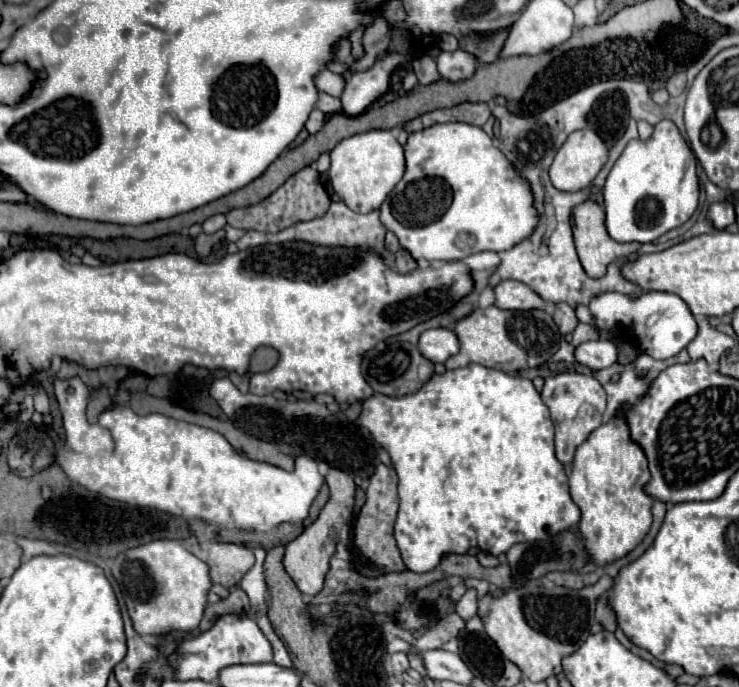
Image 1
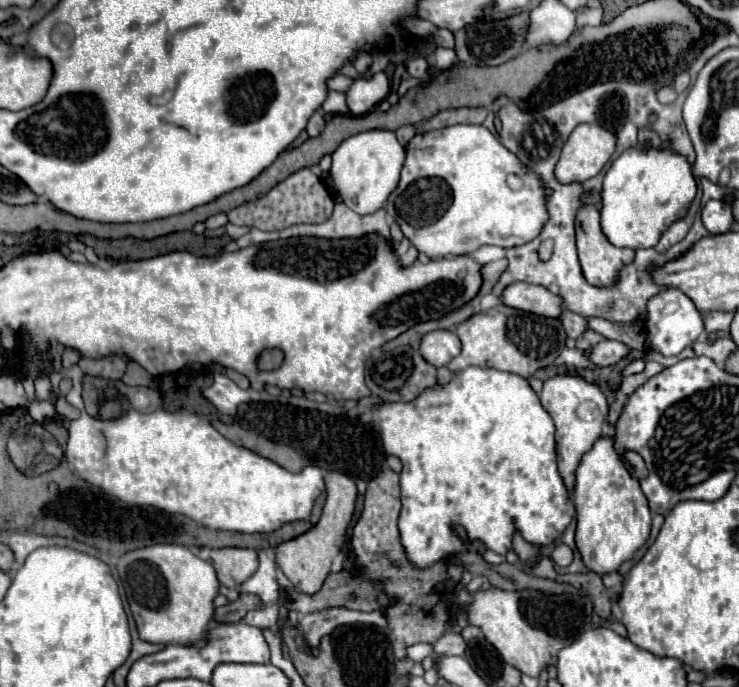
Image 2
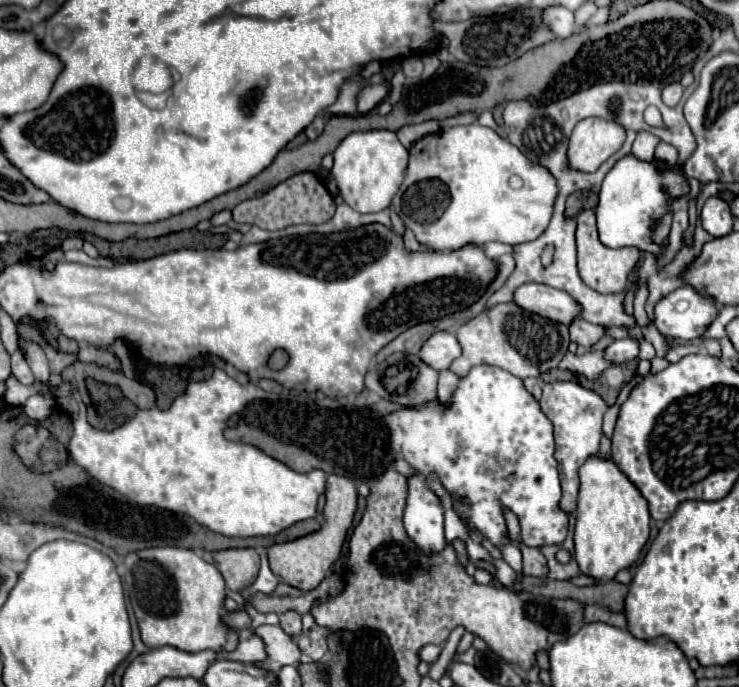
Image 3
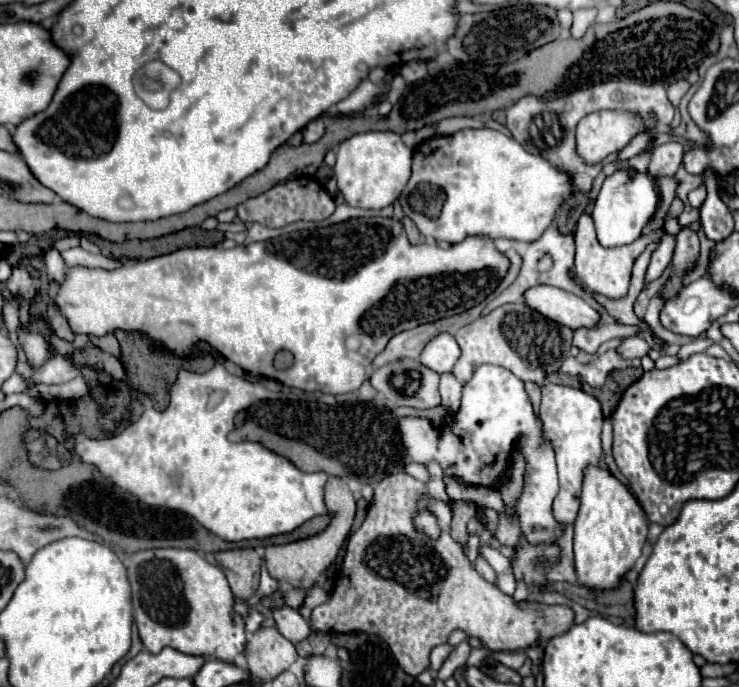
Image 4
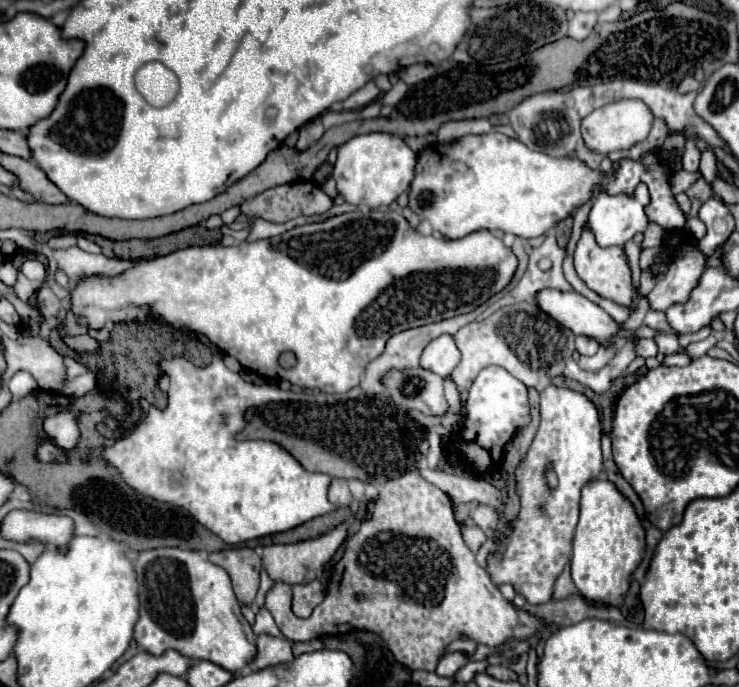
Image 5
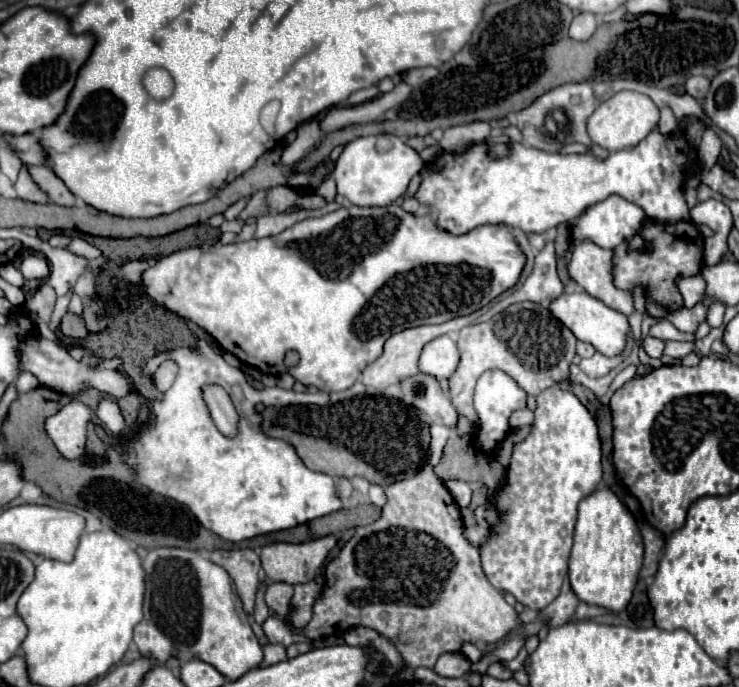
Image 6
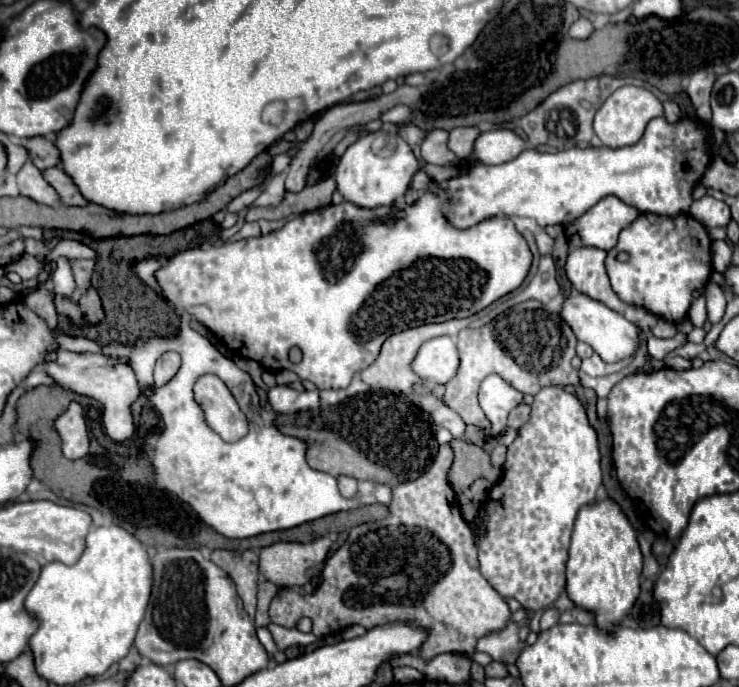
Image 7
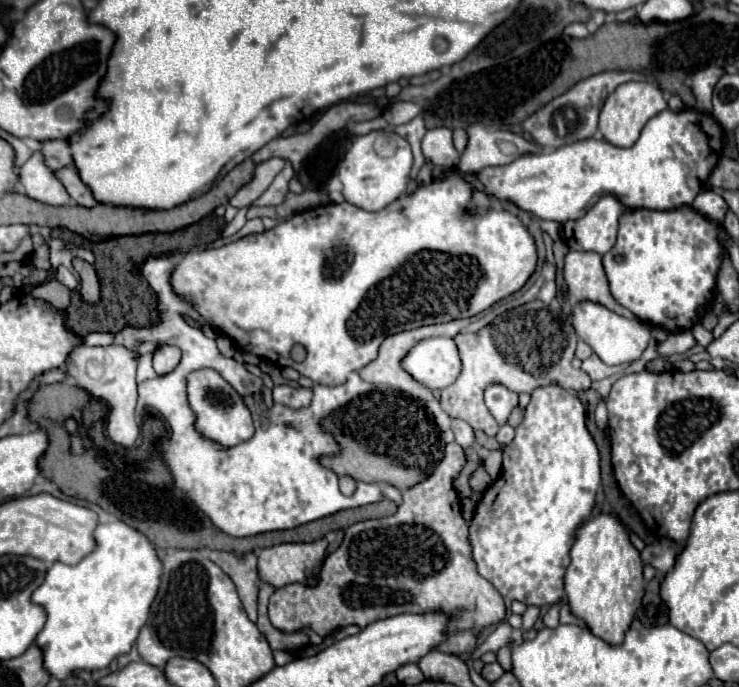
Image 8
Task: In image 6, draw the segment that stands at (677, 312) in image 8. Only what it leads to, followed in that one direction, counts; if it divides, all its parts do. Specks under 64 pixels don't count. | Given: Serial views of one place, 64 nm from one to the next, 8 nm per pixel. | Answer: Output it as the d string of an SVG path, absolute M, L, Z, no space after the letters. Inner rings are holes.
M648 220L644 228L640 230L640 236L646 240L648 248L642 252L628 252L626 242L620 244L614 250L614 274L616 274L616 286L622 290L632 290L634 284L640 284L646 288L648 294L652 294L658 302L662 302L666 308L676 310L682 306L682 298L674 286L674 280L678 274L690 276L696 274L704 260L702 260L702 236L692 226L692 222L678 222L678 224L660 224Z

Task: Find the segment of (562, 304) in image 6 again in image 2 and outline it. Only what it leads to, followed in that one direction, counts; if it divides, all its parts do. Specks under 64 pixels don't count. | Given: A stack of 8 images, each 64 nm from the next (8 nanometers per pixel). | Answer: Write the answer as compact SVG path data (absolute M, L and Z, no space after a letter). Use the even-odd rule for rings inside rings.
M526 282L510 284L508 288L504 288L500 298L502 298L502 304L510 308L548 316L548 318L558 318L562 312L562 300L556 294L548 292L542 286L534 286Z

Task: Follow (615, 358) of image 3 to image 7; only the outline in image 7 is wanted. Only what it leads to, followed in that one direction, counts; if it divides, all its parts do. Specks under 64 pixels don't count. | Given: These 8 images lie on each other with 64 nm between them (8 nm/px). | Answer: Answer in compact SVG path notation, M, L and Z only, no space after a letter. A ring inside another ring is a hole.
M678 332L674 338L670 338L670 340L660 340L660 338L654 338L654 336L650 336L648 338L648 354L652 356L652 358L656 358L656 360L662 360L668 352L672 352L674 348L678 348L678 346L682 346L686 342L686 334L682 334L682 332Z

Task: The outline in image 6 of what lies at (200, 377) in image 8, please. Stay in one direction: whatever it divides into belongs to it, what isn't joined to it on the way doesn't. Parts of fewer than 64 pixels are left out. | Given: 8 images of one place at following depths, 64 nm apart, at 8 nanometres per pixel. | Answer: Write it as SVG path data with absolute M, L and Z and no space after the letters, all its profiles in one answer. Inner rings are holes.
M206 386L204 388L204 398L210 406L212 418L218 426L218 430L226 436L234 436L236 434L236 410L228 398L228 394L220 388L220 386Z

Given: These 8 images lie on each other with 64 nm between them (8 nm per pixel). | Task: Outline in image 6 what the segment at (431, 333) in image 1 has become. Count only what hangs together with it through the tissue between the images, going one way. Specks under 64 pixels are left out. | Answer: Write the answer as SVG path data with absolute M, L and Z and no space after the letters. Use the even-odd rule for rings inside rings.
M438 336L432 342L428 342L420 354L420 362L418 368L424 374L436 376L438 380L450 378L452 372L458 366L458 348L456 342L450 336Z

